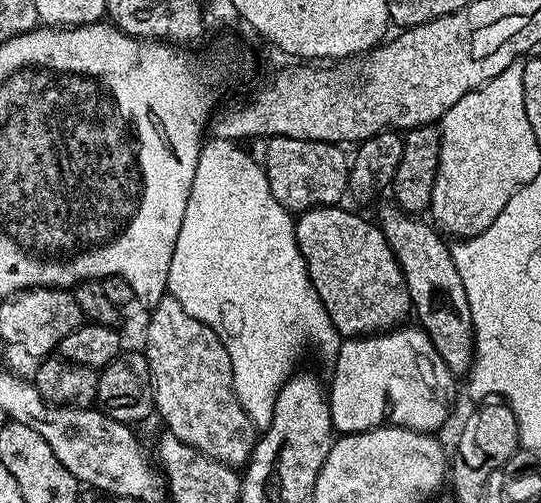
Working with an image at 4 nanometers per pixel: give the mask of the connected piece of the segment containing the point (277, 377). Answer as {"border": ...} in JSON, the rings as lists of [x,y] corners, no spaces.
{"border":[[[219,137],[207,140],[203,144],[200,159],[196,163],[196,175],[192,175],[192,191],[188,191],[188,205],[184,207],[184,221],[180,223],[180,233],[176,235],[176,247],[172,251],[172,267],[168,267],[166,287],[169,296],[174,297],[176,303],[180,303],[180,307],[184,307],[184,311],[188,311],[188,315],[192,315],[192,319],[200,319],[200,323],[212,327],[212,331],[216,331],[216,335],[224,343],[224,347],[228,351],[228,359],[232,359],[232,383],[236,391],[236,399],[240,403],[240,407],[244,407],[248,419],[252,419],[255,430],[261,431],[272,423],[276,395],[286,382],[286,378],[291,376],[292,370],[295,368],[293,365],[297,363],[302,348],[305,345],[318,345],[319,351],[326,356],[326,359],[333,359],[338,354],[340,335],[336,331],[324,303],[320,303],[320,295],[316,295],[316,287],[312,287],[312,279],[308,275],[304,255],[300,255],[300,247],[296,243],[295,218],[292,216],[291,210],[276,203],[276,199],[268,187],[265,168],[259,162],[257,165],[242,148],[243,146],[239,142]]]}

